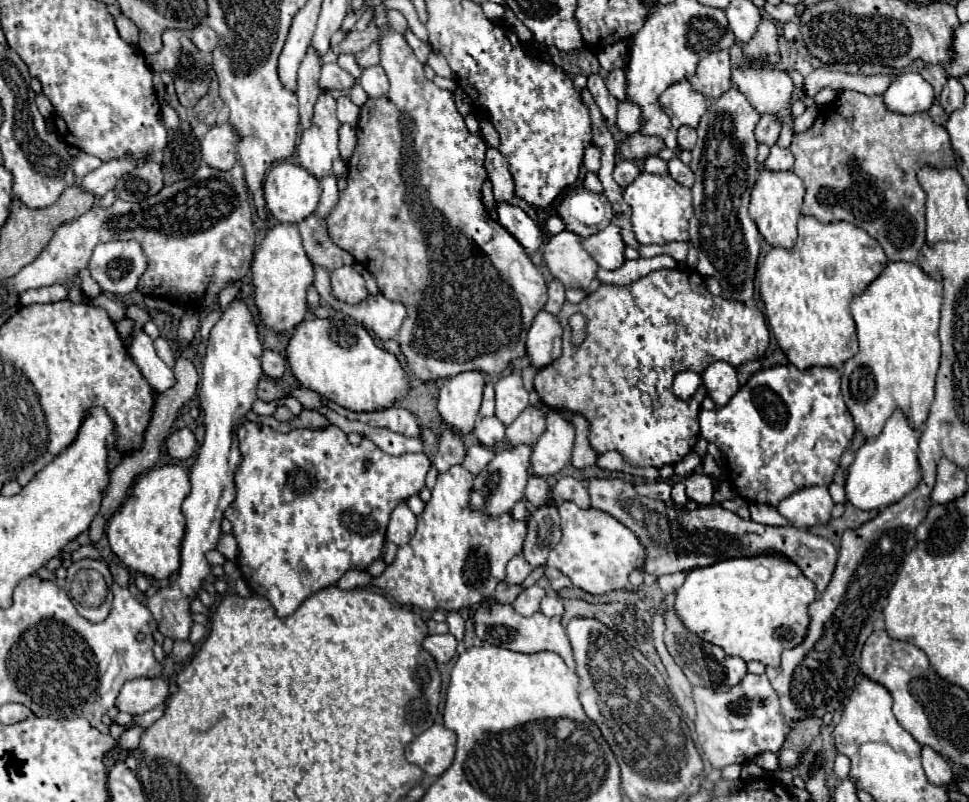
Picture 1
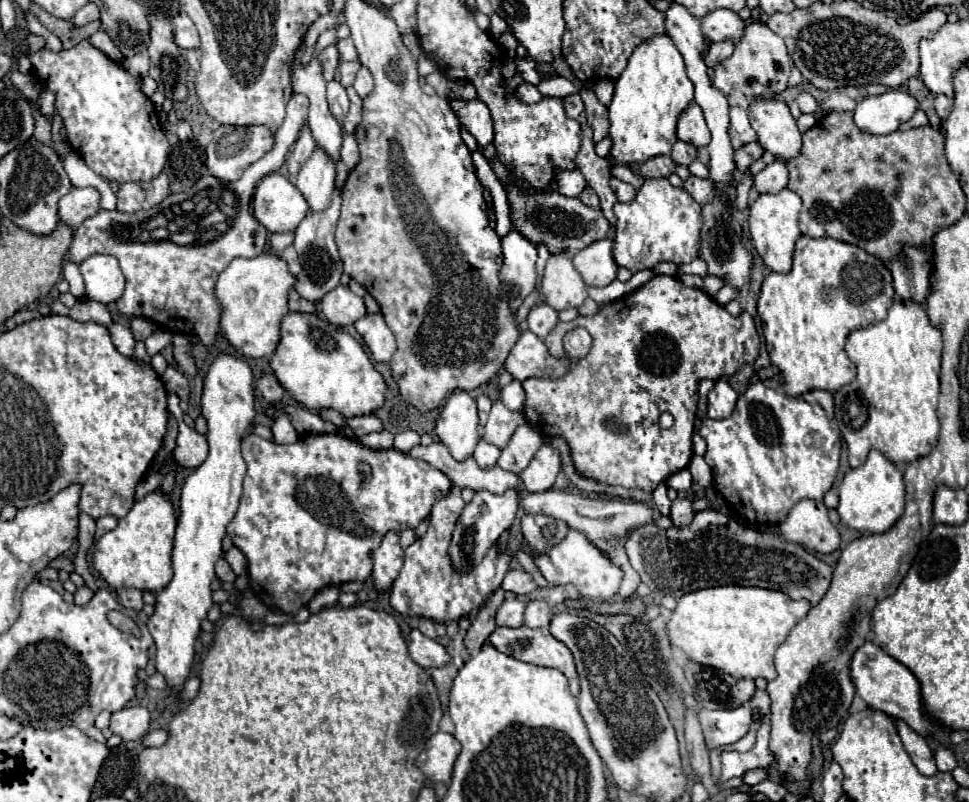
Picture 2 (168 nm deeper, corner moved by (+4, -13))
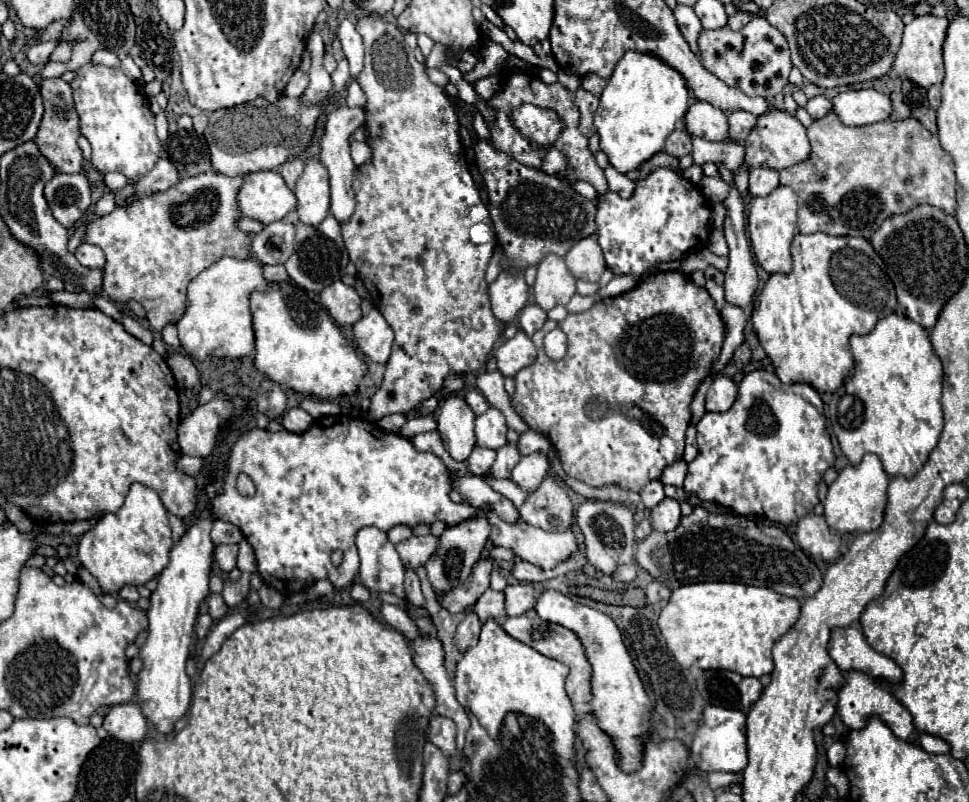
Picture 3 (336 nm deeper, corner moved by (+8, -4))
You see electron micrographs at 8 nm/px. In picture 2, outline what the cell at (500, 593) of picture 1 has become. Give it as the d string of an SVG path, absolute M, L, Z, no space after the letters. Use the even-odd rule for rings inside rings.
M499 588L497 592L493 592L493 596L487 600L487 604L479 610L473 624L469 626L467 636L465 636L465 646L471 654L481 650L487 636L495 630L495 614L497 614L499 606L503 604L503 600L505 600L505 592Z

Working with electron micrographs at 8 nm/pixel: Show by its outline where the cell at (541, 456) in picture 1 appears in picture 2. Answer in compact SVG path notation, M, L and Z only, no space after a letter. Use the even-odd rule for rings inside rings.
M543 436L543 444L531 464L519 474L529 492L545 492L553 488L555 476L561 472L561 454L551 442L551 438Z

